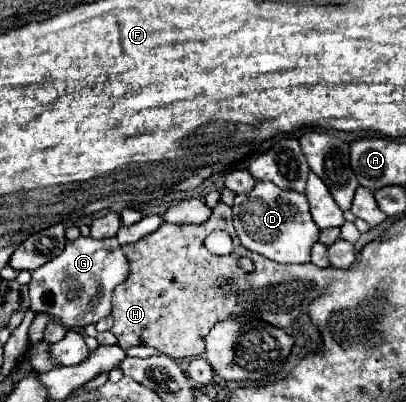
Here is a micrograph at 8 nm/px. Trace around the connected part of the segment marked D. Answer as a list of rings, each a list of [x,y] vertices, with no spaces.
[[[257,181],[249,193],[235,195],[231,205],[233,225],[243,247],[277,263],[309,263],[309,249],[319,237],[313,217],[309,217],[307,197],[293,189],[281,189],[271,181]]]

